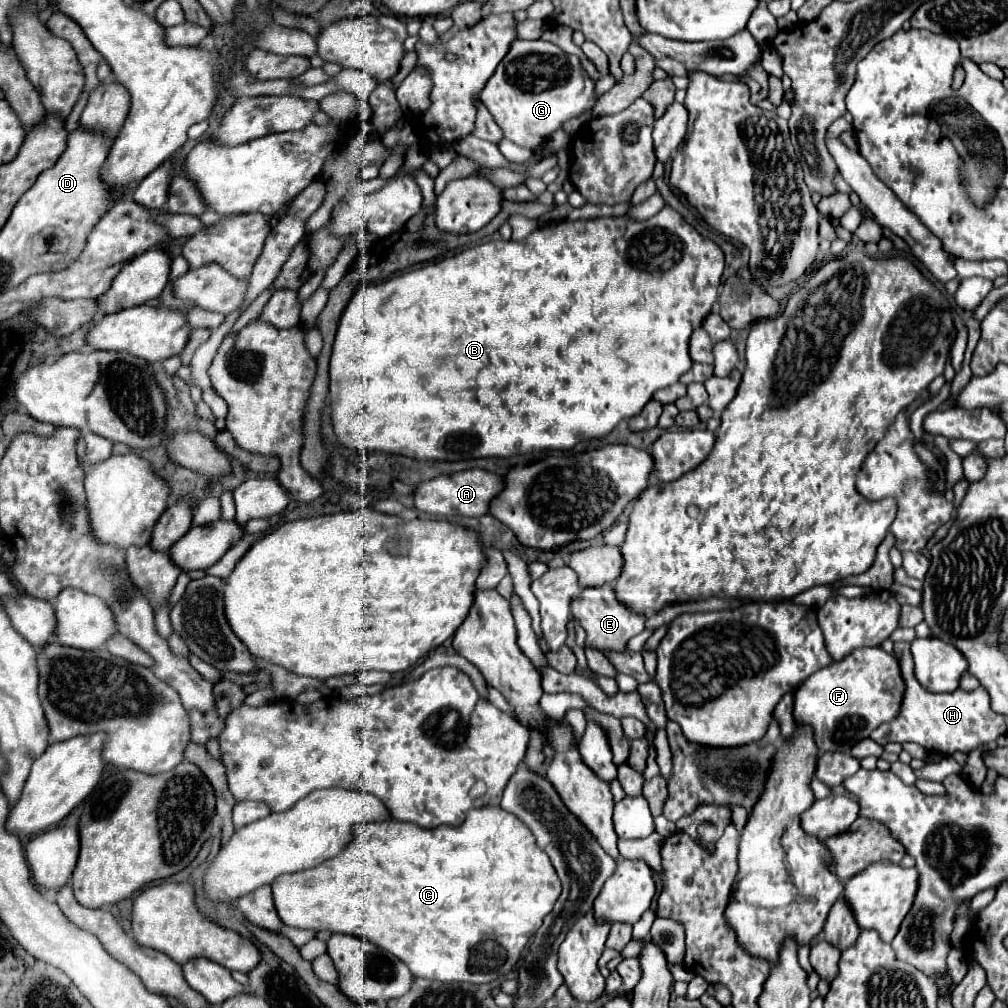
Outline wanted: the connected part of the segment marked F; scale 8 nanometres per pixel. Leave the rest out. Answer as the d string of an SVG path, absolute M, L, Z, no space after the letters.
M865 647L805 679L795 691L793 717L797 723L807 723L815 729L815 743L821 753L849 751L881 723L897 717L903 691L905 683L895 655L885 653L881 647Z

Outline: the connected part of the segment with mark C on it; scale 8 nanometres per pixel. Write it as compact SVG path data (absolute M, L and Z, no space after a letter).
M481 807L481 809L469 811L465 821L457 827L441 825L435 829L423 829L423 827L417 827L415 823L401 823L401 821L355 825L353 841L337 857L327 859L325 863L305 869L305 871L281 875L271 883L271 889L273 889L273 901L275 901L277 915L281 917L281 921L287 927L311 929L315 933L331 931L331 933L343 933L343 935L357 935L357 937L389 951L397 959L401 959L411 969L411 973L415 977L423 977L423 979L431 979L431 981L499 983L503 975L507 975L511 969L515 969L515 965L521 959L521 951L525 949L529 939L535 935L535 931L541 927L543 917L551 913L551 909L561 893L561 883L559 883L559 877L557 877L549 857L545 855L545 851L541 851L535 845L533 833L515 815L503 811L501 807Z

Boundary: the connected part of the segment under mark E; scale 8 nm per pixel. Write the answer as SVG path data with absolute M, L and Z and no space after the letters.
M609 583L601 587L585 587L579 595L571 601L571 615L579 621L579 625L587 633L587 647L591 649L625 649L625 641L635 637L645 629L645 617L633 615L625 609L617 599L615 591Z

